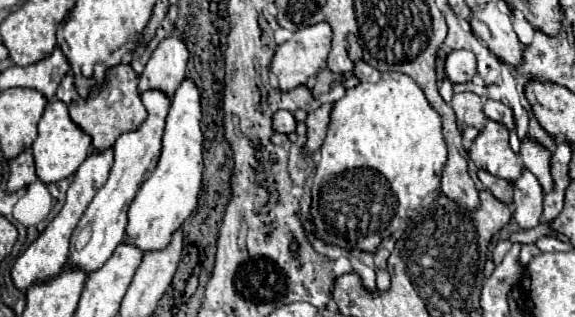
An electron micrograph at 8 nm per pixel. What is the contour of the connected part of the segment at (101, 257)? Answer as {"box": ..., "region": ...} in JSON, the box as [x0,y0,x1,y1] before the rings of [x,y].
{"box":[69,89,171,273],"region":[[[149,89],[141,93],[143,105],[147,109],[147,119],[137,127],[135,131],[123,133],[115,141],[115,163],[111,169],[111,175],[107,183],[97,191],[93,201],[89,203],[87,211],[83,213],[77,229],[73,231],[71,237],[71,247],[69,247],[69,263],[77,265],[79,269],[91,273],[99,269],[115,251],[115,247],[123,241],[125,237],[125,225],[127,225],[127,211],[137,195],[137,189],[149,179],[153,173],[159,155],[161,155],[161,135],[165,129],[165,117],[171,105],[171,97],[167,93],[161,93],[161,89]]]}

